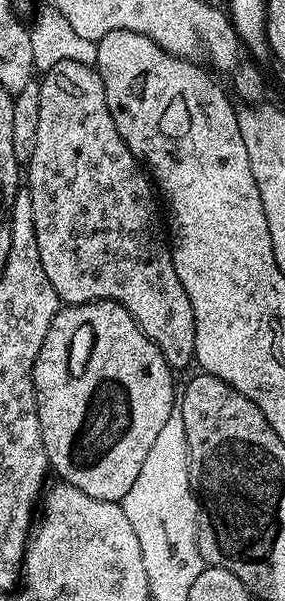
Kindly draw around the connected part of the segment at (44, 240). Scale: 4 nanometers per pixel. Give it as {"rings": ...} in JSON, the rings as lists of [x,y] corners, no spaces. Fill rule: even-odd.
{"rings":[[[63,60],[44,71],[40,75],[39,81],[41,83],[39,88],[39,128],[35,131],[35,152],[31,152],[31,160],[27,163],[27,189],[31,196],[35,244],[39,244],[39,260],[43,260],[43,272],[47,272],[47,280],[51,280],[58,299],[70,306],[102,300],[118,302],[120,306],[131,312],[131,316],[143,328],[145,335],[160,348],[167,364],[174,372],[181,372],[189,365],[192,367],[197,356],[195,352],[195,312],[191,308],[191,300],[187,296],[183,284],[179,284],[179,276],[175,276],[173,251],[167,241],[166,231],[165,234],[161,231],[161,218],[157,215],[158,199],[155,197],[154,183],[119,136],[119,128],[115,128],[115,120],[111,120],[111,112],[107,108],[107,96],[103,92],[103,80],[100,74],[90,63]]]}

